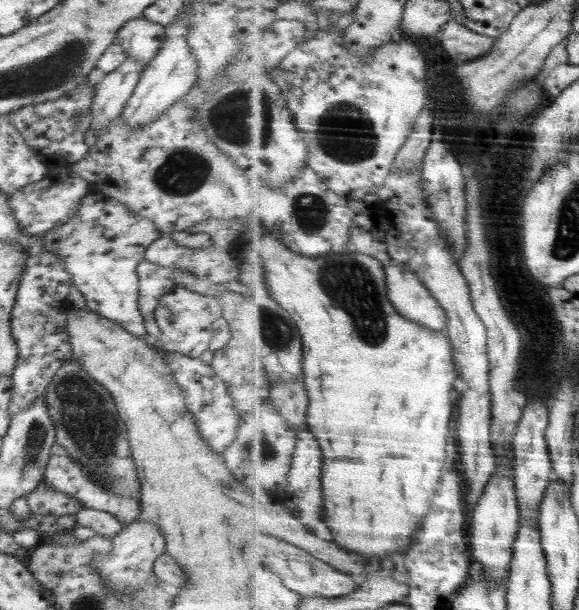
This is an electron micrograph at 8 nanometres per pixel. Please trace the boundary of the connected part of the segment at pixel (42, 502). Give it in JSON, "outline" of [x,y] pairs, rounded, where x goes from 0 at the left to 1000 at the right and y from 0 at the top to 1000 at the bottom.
{"outline":[[[78,780],[71,782],[69,795],[45,813],[54,841],[88,843],[95,846],[128,844],[140,830],[130,816],[119,816],[81,795]]]}

